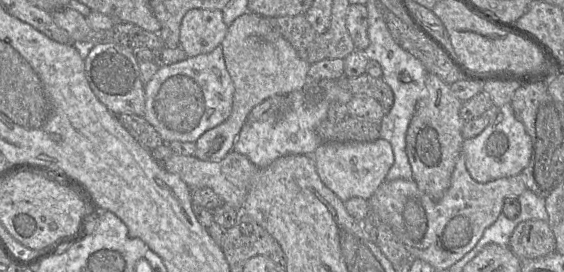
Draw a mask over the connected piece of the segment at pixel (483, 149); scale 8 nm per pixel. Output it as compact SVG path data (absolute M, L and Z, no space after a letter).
M508 103L496 108L495 115L479 135L463 141L461 152L470 176L478 183L487 183L522 173L531 160L532 140Z

